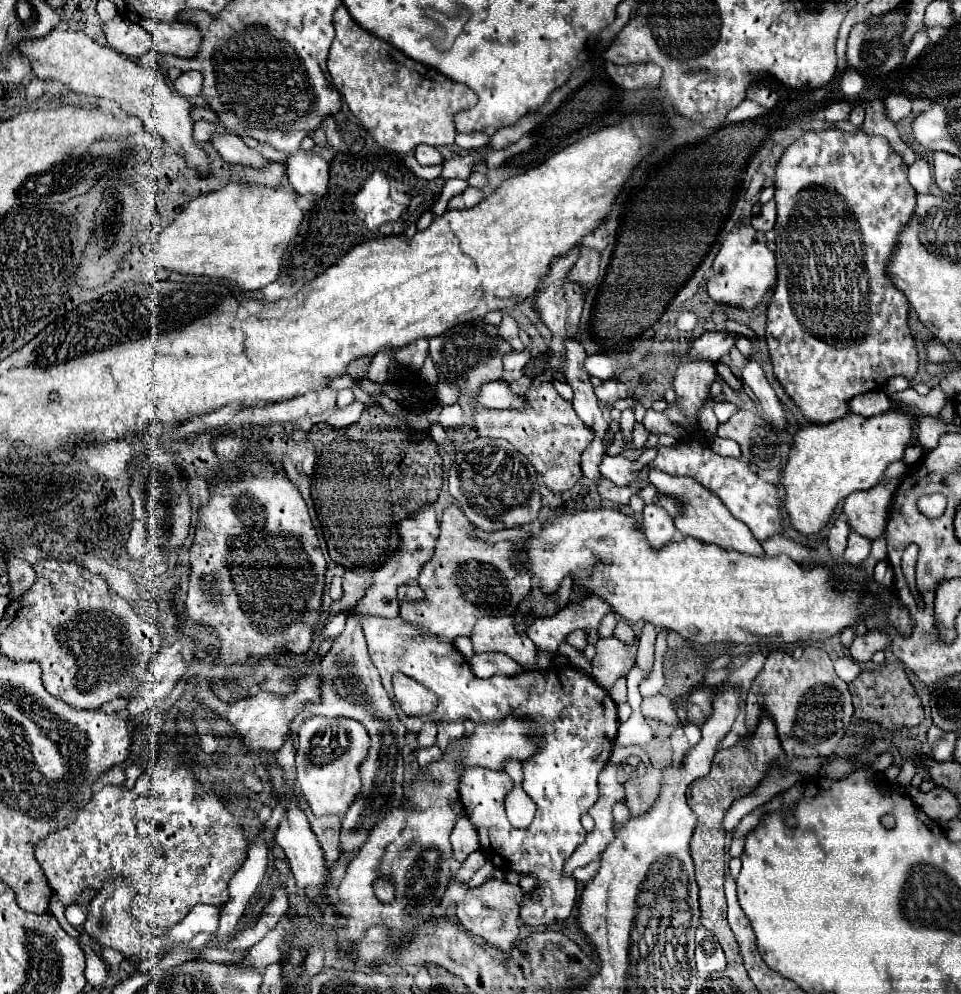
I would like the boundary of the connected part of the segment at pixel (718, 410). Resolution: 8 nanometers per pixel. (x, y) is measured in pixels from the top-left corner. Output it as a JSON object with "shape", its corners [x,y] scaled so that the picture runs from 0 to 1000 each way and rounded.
{"shape":[[[748,403],[748,405],[742,405],[742,413],[744,413],[744,418],[746,418],[746,422],[748,422],[748,426],[752,426],[752,424],[757,424],[765,413],[767,413],[769,409],[767,407],[763,407],[763,405],[759,405],[759,403]]]}

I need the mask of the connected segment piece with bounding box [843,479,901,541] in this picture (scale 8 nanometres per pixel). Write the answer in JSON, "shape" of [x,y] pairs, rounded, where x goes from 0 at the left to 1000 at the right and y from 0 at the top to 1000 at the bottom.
{"shape":[[[938,482],[917,484],[913,486],[913,490],[904,494],[892,494],[883,498],[883,502],[879,502],[877,516],[881,518],[886,534],[896,536],[906,544],[911,544],[921,534],[929,494],[935,488],[935,484]]]}

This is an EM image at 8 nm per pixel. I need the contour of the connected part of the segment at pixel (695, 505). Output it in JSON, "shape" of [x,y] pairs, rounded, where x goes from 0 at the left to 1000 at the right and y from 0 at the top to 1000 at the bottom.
{"shape":[[[680,472],[675,476],[675,486],[684,490],[684,494],[704,500],[711,504],[713,514],[709,520],[702,522],[702,530],[711,540],[721,540],[727,542],[729,546],[738,546],[738,548],[746,548],[750,552],[763,552],[767,556],[775,556],[775,558],[784,558],[784,560],[792,560],[796,558],[792,546],[784,540],[784,536],[779,534],[779,530],[775,526],[771,526],[769,522],[765,522],[757,510],[752,510],[752,506],[734,490],[729,490],[729,486],[725,486],[723,482],[717,480],[700,480],[694,476],[688,476],[684,472]]]}

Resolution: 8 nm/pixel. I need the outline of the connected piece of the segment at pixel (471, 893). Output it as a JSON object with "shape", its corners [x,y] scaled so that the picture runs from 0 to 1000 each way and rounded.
{"shape":[[[511,882],[503,890],[498,890],[494,894],[486,894],[484,906],[480,906],[476,910],[476,925],[488,939],[505,945],[509,951],[519,955],[528,969],[532,965],[532,955],[536,953],[536,945],[538,945],[540,933],[542,933],[540,914],[542,914],[544,902],[546,902],[546,898],[540,890],[532,890],[523,884]]]}

